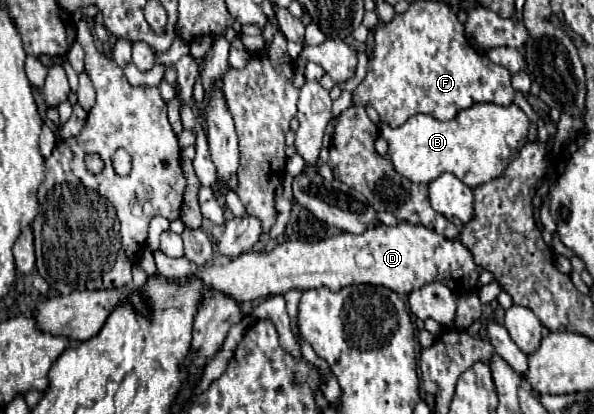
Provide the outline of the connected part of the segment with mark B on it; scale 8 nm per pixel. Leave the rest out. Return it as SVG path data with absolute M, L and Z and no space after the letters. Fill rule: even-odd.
M476 103L450 121L414 115L400 127L382 127L382 137L390 145L388 155L394 169L412 183L430 183L442 171L450 171L468 187L476 187L502 175L514 159L514 153L526 145L528 127L530 121L518 105L502 107L494 103Z

